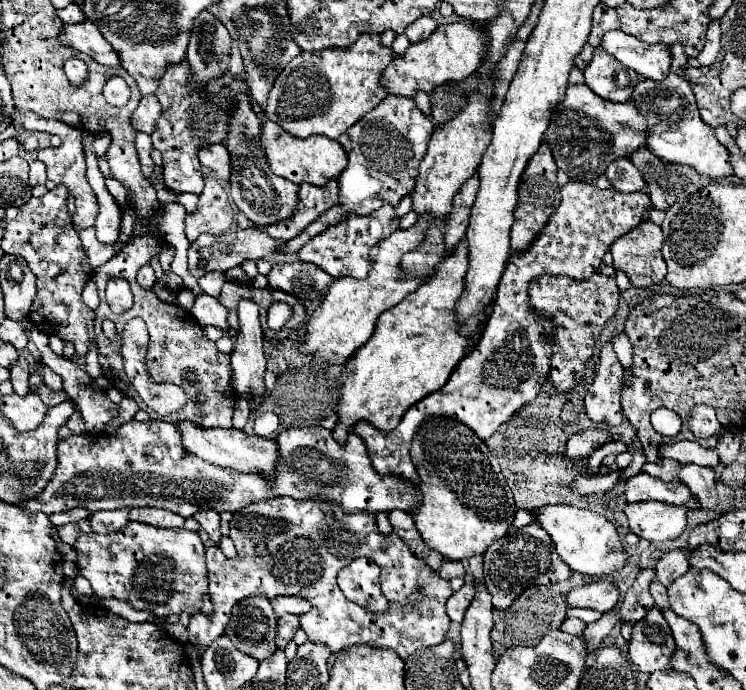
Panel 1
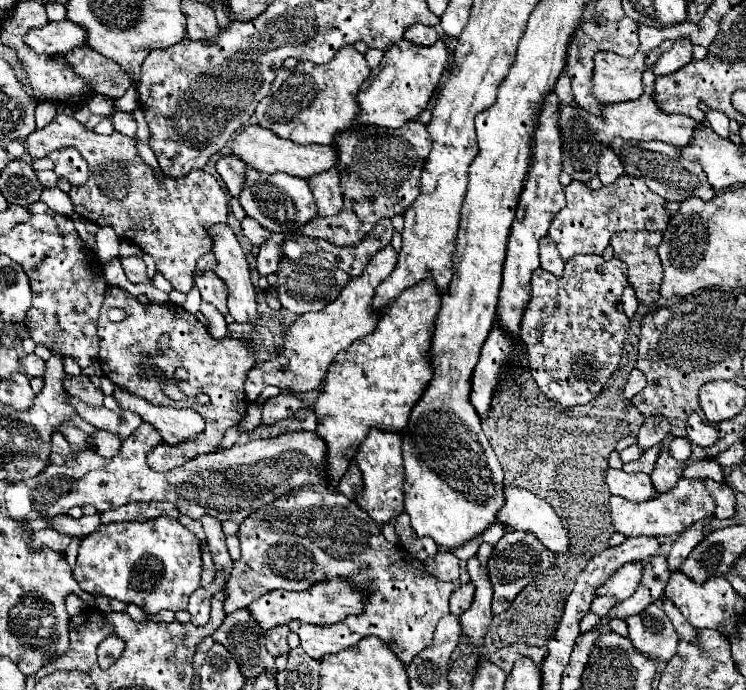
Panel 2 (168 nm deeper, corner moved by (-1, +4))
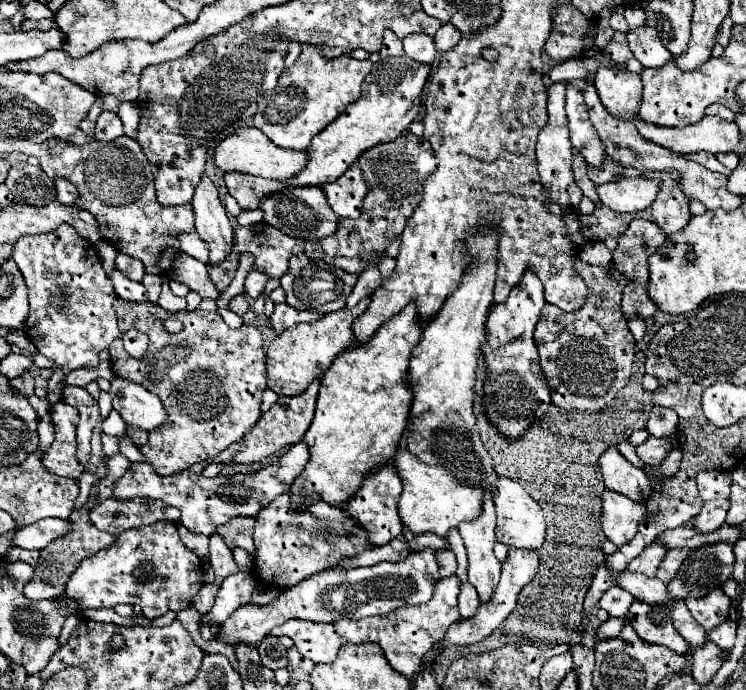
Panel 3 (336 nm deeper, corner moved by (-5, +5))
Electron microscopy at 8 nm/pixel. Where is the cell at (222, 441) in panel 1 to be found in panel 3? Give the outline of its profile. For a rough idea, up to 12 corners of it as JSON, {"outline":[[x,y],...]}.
{"outline":[[114,377],[110,397],[128,425],[154,431],[166,419],[160,399]]}

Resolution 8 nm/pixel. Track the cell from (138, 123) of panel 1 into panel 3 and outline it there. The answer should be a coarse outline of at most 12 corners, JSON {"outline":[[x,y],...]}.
{"outline":[[104,111],[94,127],[94,139],[112,141],[124,135],[116,113]]}

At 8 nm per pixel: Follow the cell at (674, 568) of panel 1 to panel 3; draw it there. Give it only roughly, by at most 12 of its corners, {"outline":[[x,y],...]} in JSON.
{"outline":[[728,499],[704,503],[694,519],[698,533],[716,531],[726,519]]}

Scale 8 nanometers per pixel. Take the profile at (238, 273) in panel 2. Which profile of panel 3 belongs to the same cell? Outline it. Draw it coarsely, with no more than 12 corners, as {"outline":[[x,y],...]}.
{"outline":[[214,183],[194,189],[194,231],[218,265],[234,231]]}

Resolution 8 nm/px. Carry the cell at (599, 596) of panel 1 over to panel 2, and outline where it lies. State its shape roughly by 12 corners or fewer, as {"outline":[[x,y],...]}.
{"outline":[[642,562],[616,570],[596,596],[626,600],[638,588]]}

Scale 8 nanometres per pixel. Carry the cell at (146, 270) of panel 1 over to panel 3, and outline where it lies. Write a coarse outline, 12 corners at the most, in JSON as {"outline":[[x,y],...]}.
{"outline":[[118,253],[118,267],[130,281],[142,281],[142,261]]}

